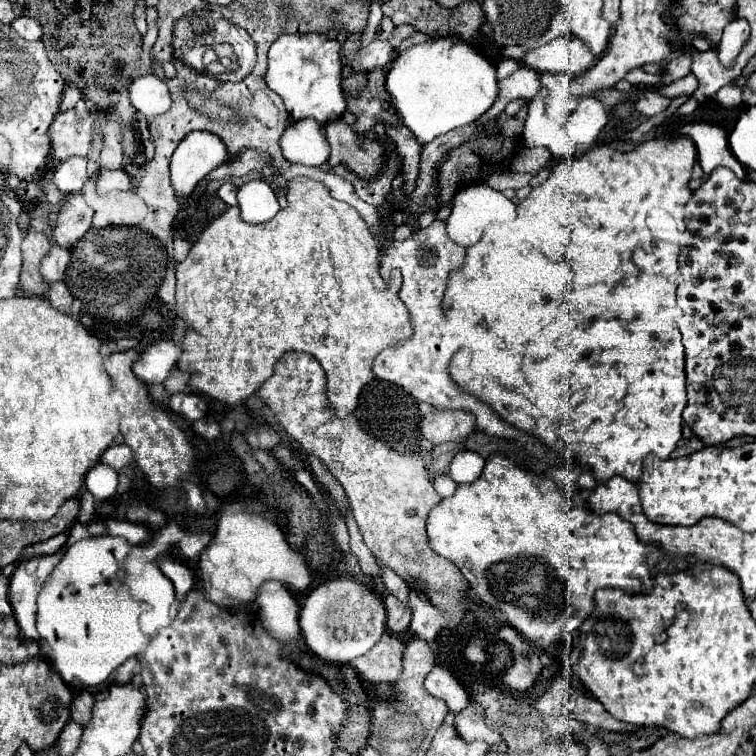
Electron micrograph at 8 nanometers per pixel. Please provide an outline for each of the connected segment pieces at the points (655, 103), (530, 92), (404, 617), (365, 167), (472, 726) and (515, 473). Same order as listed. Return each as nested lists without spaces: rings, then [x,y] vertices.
[[[645,89],[645,97],[641,97],[641,101],[637,101],[635,105],[637,113],[645,117],[653,117],[667,107],[669,107],[669,99],[661,97],[661,93],[653,93],[653,89]]]
[[[521,65],[511,77],[501,81],[501,93],[497,95],[497,101],[489,107],[489,113],[485,113],[485,117],[481,117],[479,121],[475,121],[477,125],[485,125],[487,121],[495,119],[497,115],[503,113],[505,105],[513,99],[533,99],[539,91],[539,73]]]
[[[387,595],[385,597],[385,609],[387,609],[387,629],[391,633],[403,633],[409,629],[413,611],[405,603],[401,603],[393,595]]]
[[[341,119],[327,125],[326,136],[331,143],[331,157],[327,161],[331,167],[345,165],[361,179],[373,179],[385,167],[385,147],[371,139],[365,139],[363,145],[357,143],[357,135]]]
[[[471,701],[471,705],[467,705],[467,709],[455,717],[455,731],[467,743],[485,741],[489,747],[503,743],[501,733],[487,727],[483,707],[477,701]]]
[[[493,455],[491,459],[487,459],[487,463],[483,467],[483,473],[481,473],[481,477],[477,481],[465,483],[465,485],[457,485],[457,491],[451,497],[443,499],[431,511],[431,515],[427,519],[427,537],[429,537],[429,547],[439,557],[449,559],[451,563],[455,563],[461,569],[463,577],[469,581],[471,589],[479,595],[479,599],[483,603],[491,605],[493,609],[501,611],[505,615],[505,621],[521,633],[521,637],[523,637],[523,641],[527,645],[535,645],[537,651],[547,649],[561,635],[565,635],[569,631],[575,631],[585,621],[585,617],[589,617],[589,613],[593,613],[593,599],[595,599],[595,591],[597,589],[601,589],[601,587],[619,587],[625,593],[633,593],[633,595],[637,595],[637,593],[651,593],[651,589],[653,589],[653,577],[651,577],[647,561],[645,561],[645,547],[639,541],[639,537],[633,533],[633,525],[629,525],[629,521],[621,519],[617,513],[605,513],[605,515],[591,513],[585,507],[583,501],[567,499],[565,493],[563,493],[563,487],[559,487],[551,479],[541,479],[539,475],[527,473],[521,467],[517,467],[511,459],[503,457],[503,455]]]

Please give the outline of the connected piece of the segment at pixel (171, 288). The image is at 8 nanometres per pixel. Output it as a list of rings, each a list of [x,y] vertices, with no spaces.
[[[175,267],[167,271],[165,281],[163,281],[161,289],[159,289],[159,299],[161,299],[163,303],[167,303],[167,305],[175,303]]]

